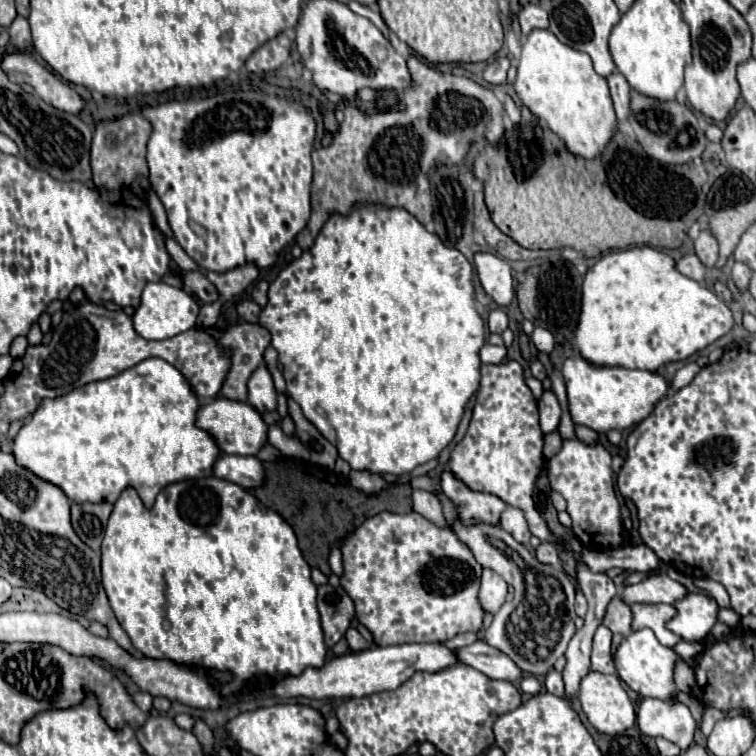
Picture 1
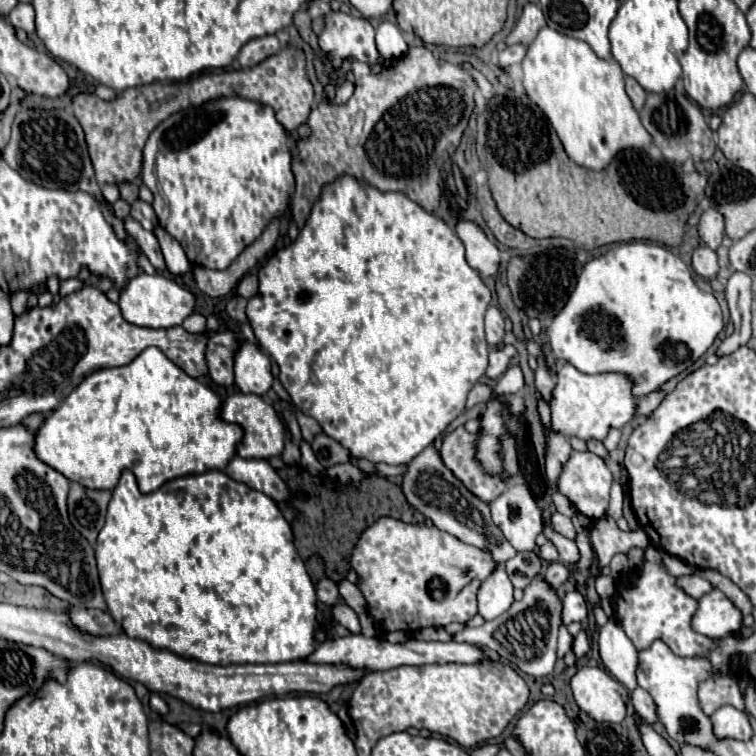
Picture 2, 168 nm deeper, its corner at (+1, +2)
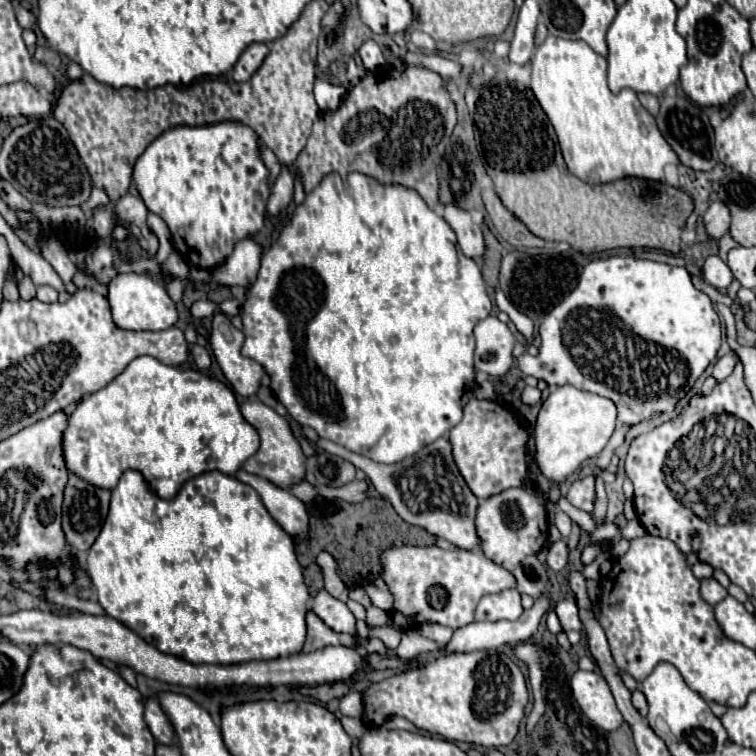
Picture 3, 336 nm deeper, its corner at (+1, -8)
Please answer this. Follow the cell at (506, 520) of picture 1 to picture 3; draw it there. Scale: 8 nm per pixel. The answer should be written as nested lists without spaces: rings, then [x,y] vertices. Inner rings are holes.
[[[507,489],[479,503],[477,509],[477,533],[481,539],[481,551],[493,563],[515,569],[525,557],[535,555],[547,543],[547,513],[543,501],[525,489]]]

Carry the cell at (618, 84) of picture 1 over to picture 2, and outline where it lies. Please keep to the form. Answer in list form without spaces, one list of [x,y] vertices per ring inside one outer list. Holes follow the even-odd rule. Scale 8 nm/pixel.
[[[627,77],[625,81],[627,81],[627,93],[629,93],[629,97],[631,97],[635,109],[641,109],[643,103],[645,103],[647,91],[645,91],[645,89],[643,89],[643,87],[633,79],[633,77]]]

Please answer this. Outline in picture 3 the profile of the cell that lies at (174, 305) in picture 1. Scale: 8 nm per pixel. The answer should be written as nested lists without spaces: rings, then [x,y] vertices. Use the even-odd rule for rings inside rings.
[[[121,273],[109,283],[109,305],[111,315],[117,327],[131,329],[131,331],[161,331],[169,329],[177,323],[179,313],[171,297],[167,295],[165,287],[155,283],[149,275],[137,275],[137,273]]]

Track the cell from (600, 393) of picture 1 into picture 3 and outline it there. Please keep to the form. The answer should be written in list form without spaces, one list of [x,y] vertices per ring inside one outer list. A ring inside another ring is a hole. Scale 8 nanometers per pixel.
[[[563,385],[551,389],[549,397],[543,401],[537,425],[535,425],[535,447],[537,465],[547,481],[561,483],[571,475],[585,459],[597,457],[607,445],[615,431],[617,407],[611,399],[593,395],[589,391],[579,391],[573,385]]]

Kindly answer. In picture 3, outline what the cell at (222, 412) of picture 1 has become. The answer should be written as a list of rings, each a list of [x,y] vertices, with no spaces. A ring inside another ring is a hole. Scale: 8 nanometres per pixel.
[[[247,399],[241,405],[241,415],[245,417],[245,421],[249,425],[255,427],[255,431],[261,437],[261,447],[257,451],[257,457],[249,457],[243,465],[243,469],[247,473],[259,475],[263,479],[269,479],[271,483],[279,485],[279,487],[291,487],[295,483],[299,483],[305,477],[305,455],[297,443],[297,439],[293,437],[289,423],[285,417],[281,417],[275,409],[263,405],[259,399]]]

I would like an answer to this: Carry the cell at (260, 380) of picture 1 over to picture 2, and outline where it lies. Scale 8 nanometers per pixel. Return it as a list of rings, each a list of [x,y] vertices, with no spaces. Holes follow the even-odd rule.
[[[243,339],[233,357],[235,383],[243,393],[265,395],[271,389],[271,359],[255,343]]]

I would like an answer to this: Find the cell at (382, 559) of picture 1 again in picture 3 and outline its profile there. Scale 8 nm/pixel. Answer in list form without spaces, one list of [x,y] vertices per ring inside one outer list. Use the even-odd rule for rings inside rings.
[[[401,545],[401,547],[389,547],[381,551],[381,579],[387,583],[391,595],[393,595],[393,611],[405,615],[411,619],[411,629],[417,629],[423,623],[439,623],[451,629],[461,629],[469,623],[475,621],[475,607],[483,595],[503,591],[503,589],[513,589],[515,579],[513,575],[497,567],[491,559],[485,559],[481,551],[473,553],[467,549],[455,549],[455,551],[445,551],[439,549],[437,545],[431,547],[411,547],[411,545]]]

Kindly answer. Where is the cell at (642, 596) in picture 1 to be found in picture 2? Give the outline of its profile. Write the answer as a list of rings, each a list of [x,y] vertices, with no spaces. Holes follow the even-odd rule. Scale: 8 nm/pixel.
[[[699,575],[679,577],[679,579],[677,579],[677,585],[681,585],[681,587],[685,589],[685,593],[689,593],[689,595],[695,597],[695,599],[701,599],[705,593],[709,593],[709,591],[713,589],[713,585],[711,585],[707,579],[699,577]]]

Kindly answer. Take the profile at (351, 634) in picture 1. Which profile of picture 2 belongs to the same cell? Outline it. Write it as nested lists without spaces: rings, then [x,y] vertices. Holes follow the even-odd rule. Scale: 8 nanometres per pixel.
[[[337,603],[337,605],[333,605],[331,615],[333,615],[333,619],[335,619],[339,625],[347,627],[351,633],[359,633],[359,631],[361,631],[357,613],[355,613],[349,605],[345,605],[345,603]]]

